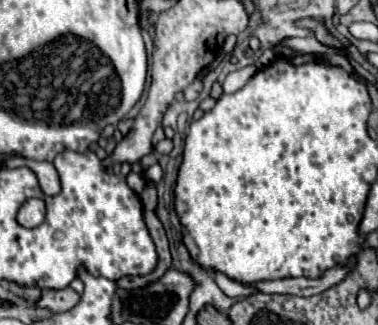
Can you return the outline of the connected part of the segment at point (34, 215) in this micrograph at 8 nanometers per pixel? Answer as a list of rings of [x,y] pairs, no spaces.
[[[30,198],[18,212],[18,224],[24,228],[36,228],[44,222],[44,214],[46,214],[44,202],[40,198]]]

